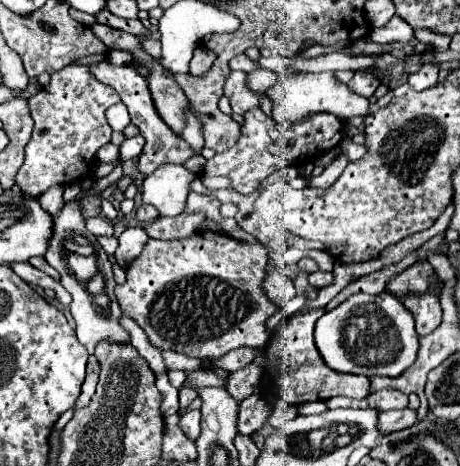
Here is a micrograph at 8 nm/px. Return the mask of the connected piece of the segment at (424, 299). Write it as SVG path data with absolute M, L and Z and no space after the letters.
M435 289L425 295L409 295L403 305L415 319L417 335L429 335L441 325L441 305Z

